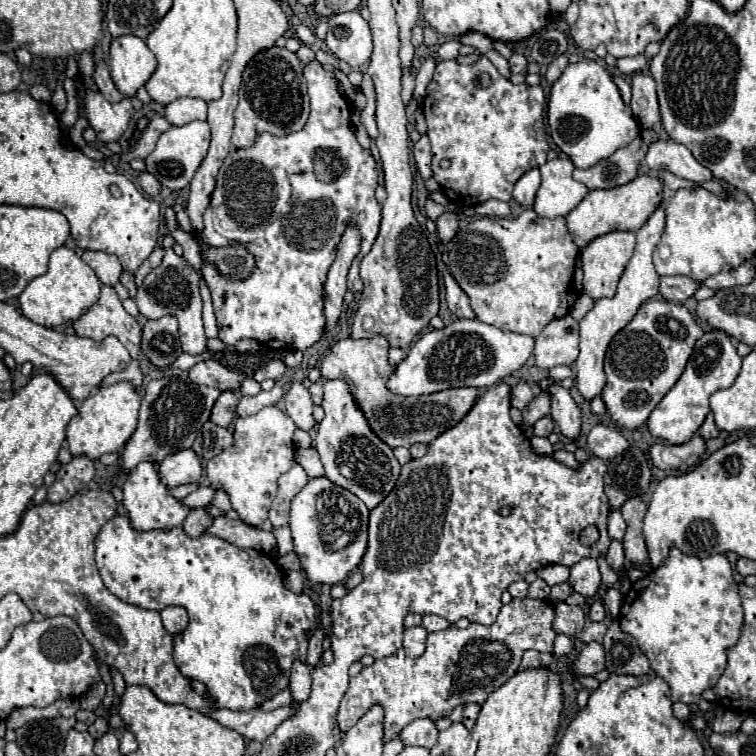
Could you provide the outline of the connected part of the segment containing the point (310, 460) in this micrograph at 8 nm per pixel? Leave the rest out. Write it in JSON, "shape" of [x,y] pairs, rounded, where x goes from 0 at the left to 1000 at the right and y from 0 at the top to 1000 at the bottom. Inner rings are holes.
{"shape":[[[410,590],[410,593],[394,593],[392,601],[389,601],[389,608],[405,622],[405,627],[410,632],[418,632],[418,630],[426,630],[429,627],[429,619],[426,619],[426,611],[423,611],[421,595],[415,590]]]}

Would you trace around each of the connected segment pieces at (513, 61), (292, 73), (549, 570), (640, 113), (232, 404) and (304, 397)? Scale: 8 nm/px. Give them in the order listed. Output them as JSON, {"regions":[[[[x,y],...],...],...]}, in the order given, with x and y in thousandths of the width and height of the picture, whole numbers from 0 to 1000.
{"regions":[[[[677,71],[677,77],[672,79],[677,98],[698,98],[698,79],[690,71]]],[[[360,61],[339,71],[328,82],[320,101],[317,135],[310,148],[310,161],[312,161],[307,177],[310,196],[331,196],[339,188],[339,183],[349,175],[360,180],[378,180],[405,167],[405,159],[410,153],[410,135],[405,124],[399,90],[402,87],[392,77],[392,71],[368,61]]],[[[730,746],[730,749],[720,749],[714,754],[709,754],[709,759],[725,772],[725,775],[733,775],[733,772],[741,772],[741,770],[749,770],[751,767],[751,759],[754,754],[749,749],[741,749],[741,746]]],[[[841,95],[841,98],[836,98],[833,114],[836,114],[833,143],[836,143],[839,156],[844,159],[847,169],[862,169],[873,159],[865,103],[854,101],[849,95]]],[[[294,519],[291,526],[286,529],[283,540],[280,540],[278,556],[280,556],[283,561],[288,561],[288,563],[302,566],[302,563],[310,558],[310,553],[312,553],[315,529],[317,529],[317,524],[315,524],[312,519]]],[[[389,503],[386,511],[384,511],[384,516],[378,519],[376,529],[378,529],[378,548],[389,556],[389,561],[397,569],[413,569],[418,558],[413,553],[415,534],[413,534],[407,513],[399,505]]]]}

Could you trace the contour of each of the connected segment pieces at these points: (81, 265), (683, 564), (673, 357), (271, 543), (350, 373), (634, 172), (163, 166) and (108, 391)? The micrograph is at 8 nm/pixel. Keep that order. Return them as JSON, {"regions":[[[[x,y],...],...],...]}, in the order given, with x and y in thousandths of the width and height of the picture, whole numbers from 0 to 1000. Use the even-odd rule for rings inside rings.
{"regions":[[[[79,325],[66,339],[63,360],[45,368],[32,381],[24,399],[26,399],[29,415],[37,423],[42,423],[53,431],[61,431],[61,434],[74,434],[85,426],[101,423],[122,402],[127,402],[130,392],[132,392],[132,378],[135,378],[135,373],[130,370],[127,360],[98,331],[93,331],[90,325]]],[[[886,725],[884,738],[865,757],[836,775],[836,783],[825,788],[817,815],[820,831],[841,844],[844,854],[857,868],[862,886],[886,905],[889,926],[905,931],[926,929],[929,915],[934,910],[944,910],[944,905],[960,886],[960,862],[976,849],[981,820],[984,810],[976,788],[976,772],[968,762],[968,749],[963,738],[958,733],[921,738],[907,735],[897,725]]],[[[857,397],[847,405],[833,429],[810,447],[799,476],[804,505],[796,516],[796,529],[817,563],[839,569],[857,556],[868,534],[902,497],[918,455],[929,442],[931,437],[902,402]]],[[[299,683],[283,685],[283,693],[272,704],[283,706],[294,714],[302,714],[304,720],[310,720],[315,725],[333,725],[341,730],[357,730],[365,722],[365,712],[360,704],[349,704],[344,698],[328,696],[320,688],[304,688]]],[[[492,444],[484,450],[450,450],[429,471],[423,484],[423,500],[458,503],[492,571],[516,593],[542,593],[550,585],[569,587],[577,577],[582,577],[616,550],[632,519],[627,513],[601,513],[566,524],[526,524],[511,513],[511,503],[516,503],[516,497],[521,495],[521,484],[513,479],[513,460],[516,458],[508,444]]],[[[849,172],[831,193],[817,196],[810,206],[788,214],[783,222],[759,225],[759,235],[772,241],[778,251],[788,249],[815,249],[831,243],[844,233],[844,220],[849,217],[857,193],[870,185],[865,172]]],[[[257,159],[243,167],[228,167],[222,175],[217,175],[209,183],[209,190],[198,206],[193,206],[193,228],[204,230],[206,238],[225,249],[225,251],[241,251],[251,243],[259,222],[272,206],[278,190],[278,167],[272,159]]],[[[156,505],[151,511],[135,511],[122,519],[103,548],[87,563],[87,585],[95,603],[114,603],[119,608],[130,608],[135,601],[159,598],[164,587],[172,582],[180,566],[183,540],[188,524],[177,519],[172,505]]]]}

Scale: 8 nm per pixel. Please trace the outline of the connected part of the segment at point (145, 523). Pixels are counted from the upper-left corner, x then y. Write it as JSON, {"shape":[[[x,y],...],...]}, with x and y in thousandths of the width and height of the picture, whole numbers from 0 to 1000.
{"shape":[[[185,611],[167,632],[164,643],[164,672],[169,675],[172,690],[180,701],[204,701],[204,698],[228,698],[233,693],[242,693],[251,672],[241,669],[230,656],[222,653],[222,646],[212,638],[209,624],[201,611]]]}

